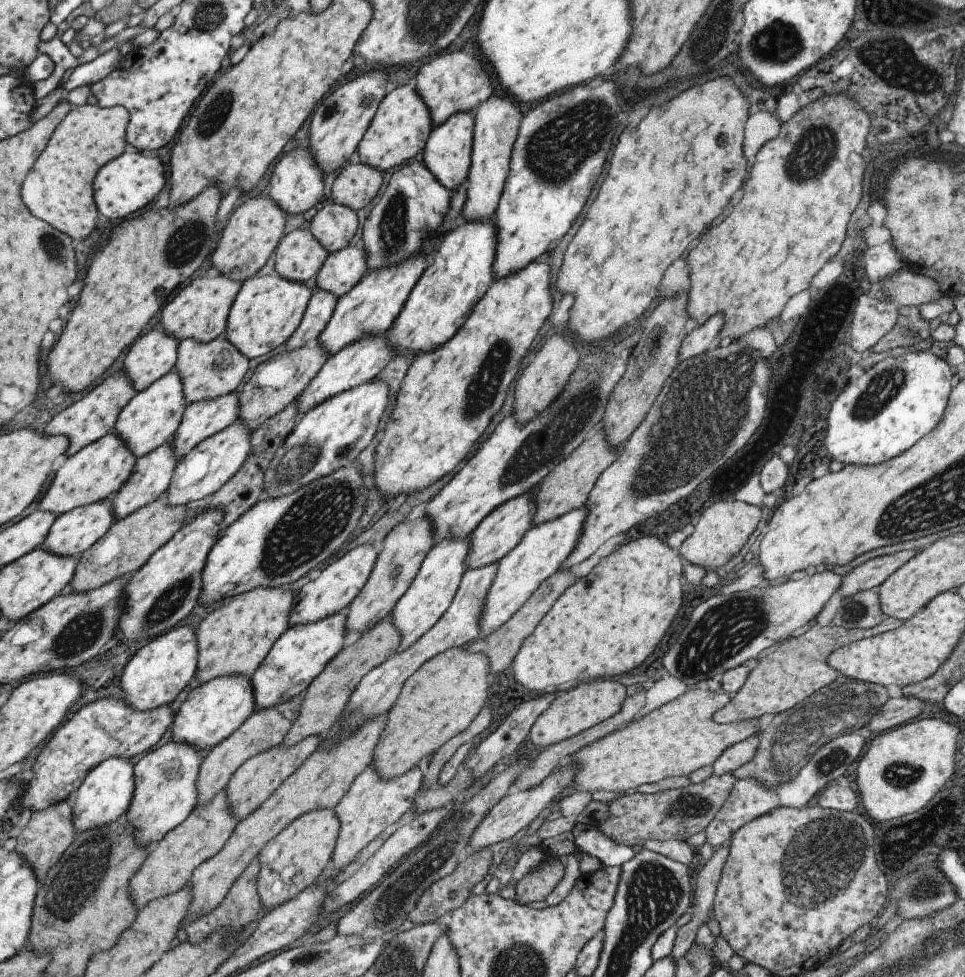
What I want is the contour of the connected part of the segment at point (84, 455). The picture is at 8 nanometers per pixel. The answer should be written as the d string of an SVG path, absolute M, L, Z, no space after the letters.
M107 434L78 450L59 463L49 484L48 491L38 501L40 511L49 511L55 516L83 505L88 505L115 494L129 478L135 457L113 434Z

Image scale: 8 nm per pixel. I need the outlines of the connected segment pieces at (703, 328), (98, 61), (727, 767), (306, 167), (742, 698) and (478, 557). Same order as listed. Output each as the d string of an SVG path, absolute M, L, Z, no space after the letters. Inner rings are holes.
M720 313L709 317L701 326L691 327L681 340L678 350L678 362L689 357L705 353L717 343L717 336L722 325Z
M116 47L101 56L97 55L88 63L76 65L73 72L67 76L67 80L60 81L56 88L62 88L64 92L67 92L77 86L90 86L90 84L105 78L105 75L117 66L121 57Z
M753 733L743 740L731 743L713 762L712 772L715 775L731 773L742 764L749 762L755 754L760 734Z
M305 144L305 150L293 149L287 156L281 158L281 162L276 162L269 182L266 187L267 198L273 201L277 208L288 216L298 215L307 212L318 199L322 198L322 172L320 168L312 161L312 155L308 151L308 145Z
M885 616L872 629L844 629L837 625L820 625L813 620L806 628L797 634L786 637L770 650L763 651L757 656L757 665L748 671L747 678L740 690L729 696L729 700L719 710L712 714L712 721L717 724L734 723L758 719L763 714L785 712L793 708L798 702L806 699L816 690L825 689L828 684L840 679L836 670L827 663L826 658L833 650L843 645L893 630L901 626L901 620L892 616Z
M528 491L499 505L468 534L468 551L464 558L465 571L496 563L520 541L523 533L529 528L534 515L535 491Z

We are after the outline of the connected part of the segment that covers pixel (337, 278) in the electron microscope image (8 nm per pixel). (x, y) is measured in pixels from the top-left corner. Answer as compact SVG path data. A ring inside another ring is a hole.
M345 247L340 251L329 253L317 271L315 282L319 291L332 294L336 299L348 293L365 275L365 253L362 249Z

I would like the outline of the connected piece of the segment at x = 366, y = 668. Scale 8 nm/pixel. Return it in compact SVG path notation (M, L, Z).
M389 614L371 629L361 633L360 637L353 644L349 644L349 646L339 650L327 662L325 668L307 685L307 688L301 695L297 718L294 718L289 730L280 742L280 746L283 749L288 749L304 738L315 735L321 736L329 728L333 727L338 717L341 716L349 695L358 685L361 677L393 655L397 650L399 641L398 632L390 623Z

